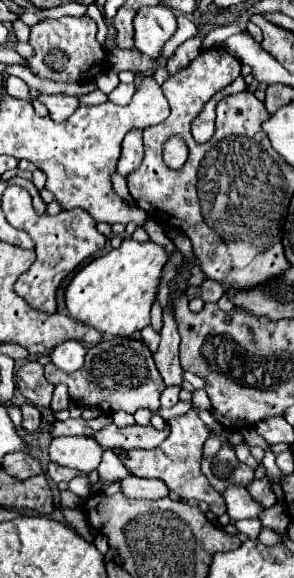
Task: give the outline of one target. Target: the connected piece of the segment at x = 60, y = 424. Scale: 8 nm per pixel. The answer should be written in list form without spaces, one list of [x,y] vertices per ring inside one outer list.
[[[99,415],[97,419],[85,421],[85,419],[67,419],[67,421],[53,421],[51,425],[51,437],[59,435],[93,435],[93,431],[99,431],[103,425],[111,423],[111,415]]]

